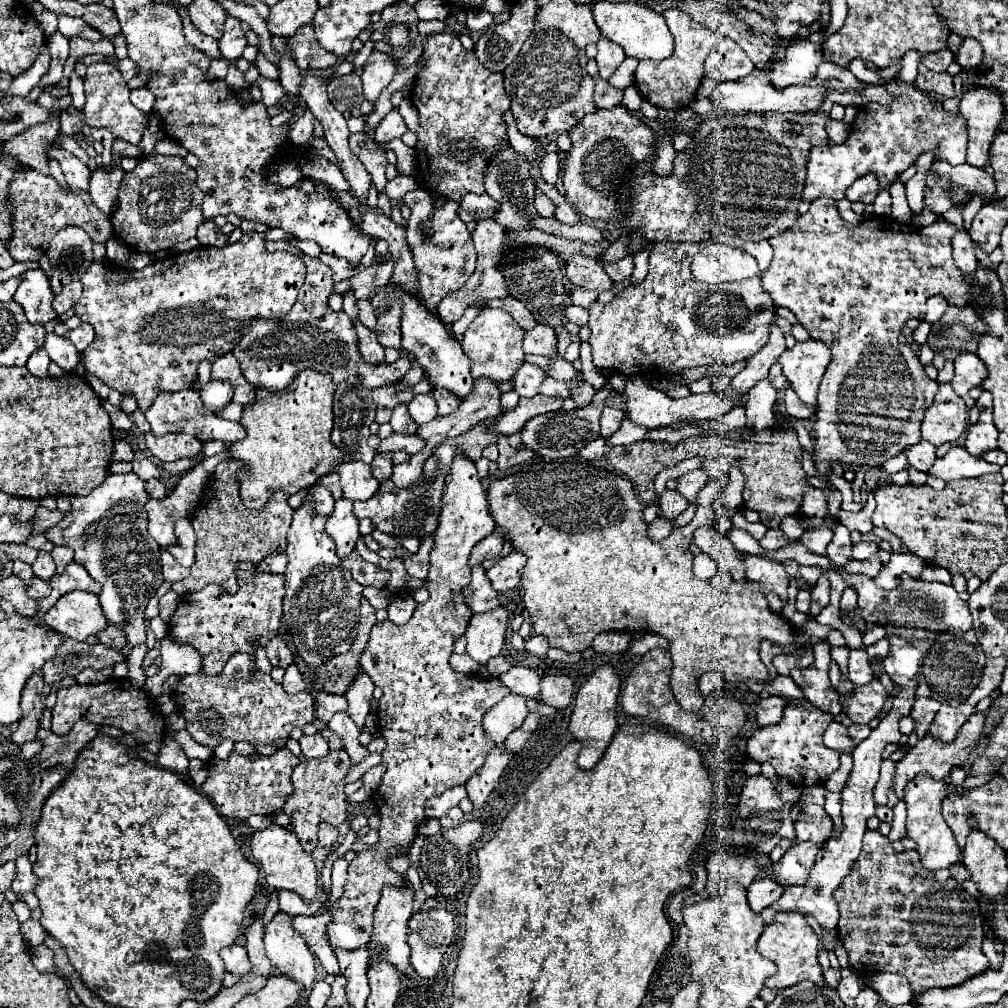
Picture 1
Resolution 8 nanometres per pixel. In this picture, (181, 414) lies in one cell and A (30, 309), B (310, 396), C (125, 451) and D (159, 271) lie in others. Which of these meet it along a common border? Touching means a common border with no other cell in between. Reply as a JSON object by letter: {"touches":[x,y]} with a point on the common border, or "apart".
{"A":"apart","B":{"touches":[244,436]},"C":"apart","D":{"touches":[164,391]}}

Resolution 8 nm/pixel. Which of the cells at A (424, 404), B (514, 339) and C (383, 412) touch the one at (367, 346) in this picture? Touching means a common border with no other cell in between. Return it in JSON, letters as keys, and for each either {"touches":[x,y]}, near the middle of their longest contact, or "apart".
{"A":"apart","B":"apart","C":"apart"}

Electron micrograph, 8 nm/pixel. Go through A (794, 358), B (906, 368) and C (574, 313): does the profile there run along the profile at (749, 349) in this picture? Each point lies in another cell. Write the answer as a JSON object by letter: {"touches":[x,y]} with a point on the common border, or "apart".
{"A":"apart","B":{"touches":[767,291]},"C":{"touches":[588,318]}}

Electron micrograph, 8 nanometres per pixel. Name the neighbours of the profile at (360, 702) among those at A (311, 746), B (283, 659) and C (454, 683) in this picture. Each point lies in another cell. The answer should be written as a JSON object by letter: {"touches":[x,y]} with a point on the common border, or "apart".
{"A":"apart","B":"apart","C":{"touches":[370,678]}}

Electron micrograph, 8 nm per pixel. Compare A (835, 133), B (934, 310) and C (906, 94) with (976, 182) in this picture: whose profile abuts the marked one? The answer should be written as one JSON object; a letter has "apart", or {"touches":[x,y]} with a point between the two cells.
{"A":"apart","B":"apart","C":{"touches":[949,163]}}

